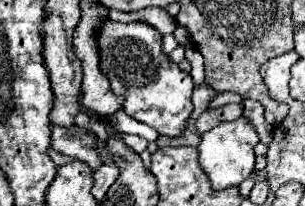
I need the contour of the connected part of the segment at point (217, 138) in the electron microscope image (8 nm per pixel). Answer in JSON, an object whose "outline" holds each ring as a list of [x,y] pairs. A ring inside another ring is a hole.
{"outline":[[[240,116],[234,122],[222,122],[220,126],[202,134],[202,142],[198,146],[202,172],[210,178],[214,190],[226,190],[230,186],[240,186],[254,172],[254,146],[258,144],[258,134],[252,124]]]}

